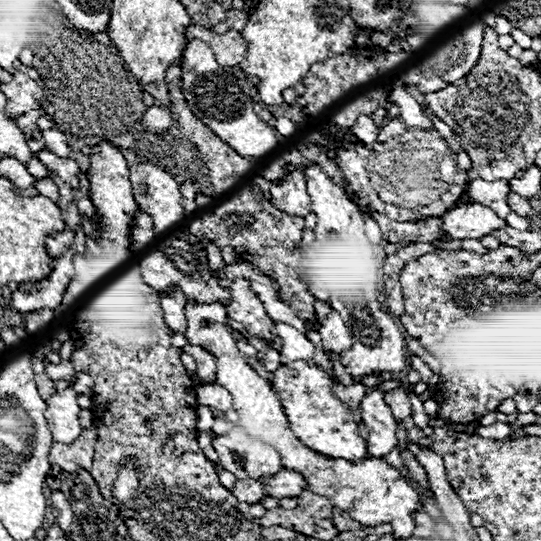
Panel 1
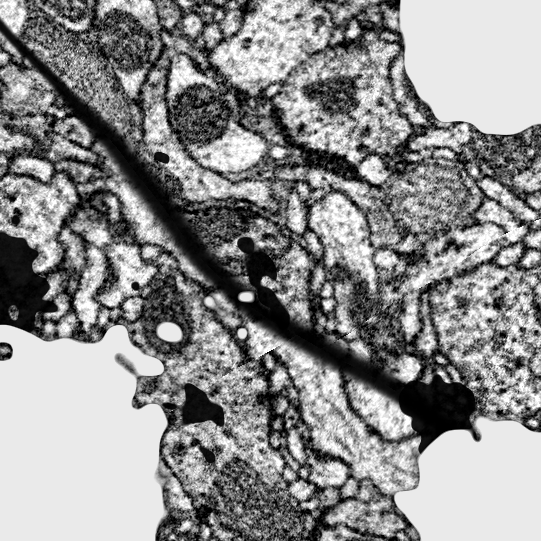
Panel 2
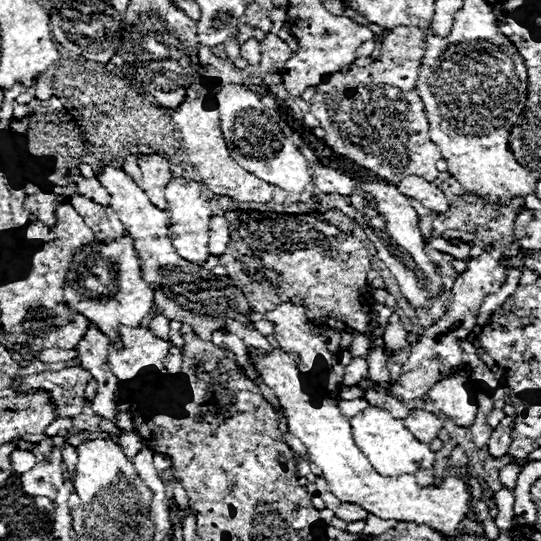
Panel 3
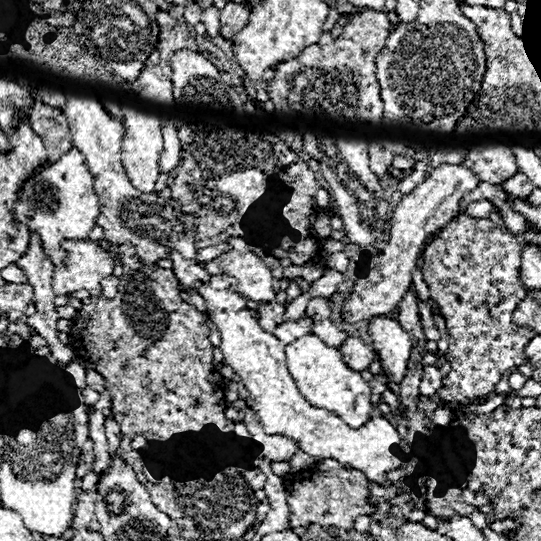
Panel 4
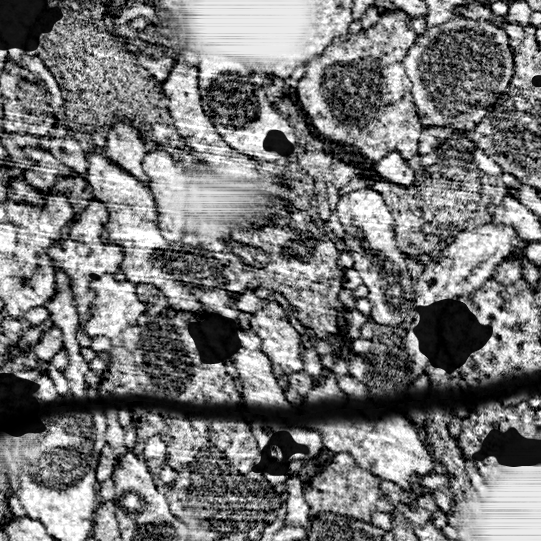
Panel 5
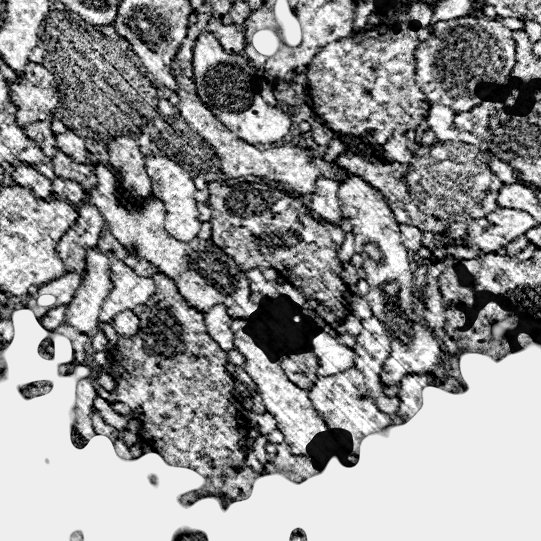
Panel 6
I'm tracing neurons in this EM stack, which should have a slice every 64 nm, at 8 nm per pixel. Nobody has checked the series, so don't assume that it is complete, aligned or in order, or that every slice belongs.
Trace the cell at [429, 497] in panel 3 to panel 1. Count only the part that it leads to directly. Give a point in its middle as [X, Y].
[373, 493]

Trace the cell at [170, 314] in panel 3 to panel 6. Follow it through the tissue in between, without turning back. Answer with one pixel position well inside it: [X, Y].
[206, 276]

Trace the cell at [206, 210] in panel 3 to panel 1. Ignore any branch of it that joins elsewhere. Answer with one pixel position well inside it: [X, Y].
[159, 194]

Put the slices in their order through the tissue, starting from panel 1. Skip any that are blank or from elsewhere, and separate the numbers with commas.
1, 6, 2, 5, 4, 3

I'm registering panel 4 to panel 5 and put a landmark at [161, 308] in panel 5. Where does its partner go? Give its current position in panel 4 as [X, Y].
[138, 263]

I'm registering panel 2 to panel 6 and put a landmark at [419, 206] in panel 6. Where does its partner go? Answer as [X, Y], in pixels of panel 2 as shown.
[396, 225]

